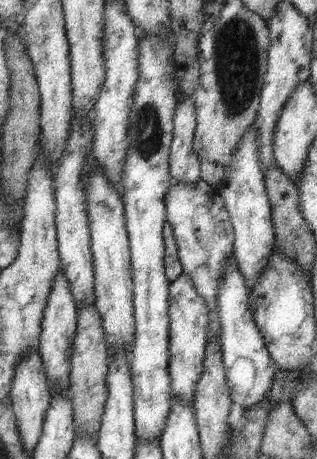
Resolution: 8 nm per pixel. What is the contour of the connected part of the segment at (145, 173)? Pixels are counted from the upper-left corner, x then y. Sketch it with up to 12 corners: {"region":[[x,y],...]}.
{"region":[[137,29],[122,199],[134,265],[129,364],[139,441],[169,418],[162,228],[171,50]]}

